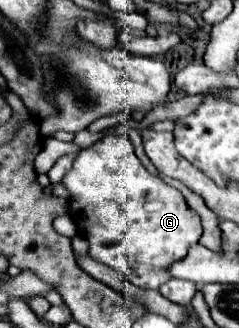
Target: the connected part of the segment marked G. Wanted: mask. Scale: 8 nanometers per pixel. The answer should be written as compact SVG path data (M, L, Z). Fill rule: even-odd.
M104 136L90 148L80 150L72 170L62 180L68 190L68 214L74 220L78 234L88 240L88 254L126 276L132 286L160 288L170 280L168 266L188 256L188 250L198 244L202 236L200 216L188 206L180 190L166 184L158 176L150 174L138 156L128 136Z

